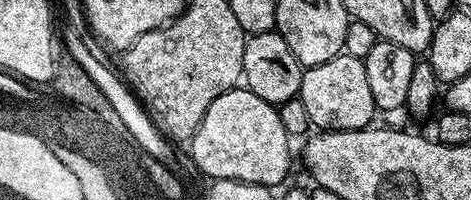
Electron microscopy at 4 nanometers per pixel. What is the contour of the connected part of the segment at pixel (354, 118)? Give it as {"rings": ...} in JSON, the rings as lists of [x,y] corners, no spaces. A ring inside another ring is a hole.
{"rings":[[[345,53],[332,57],[315,67],[307,67],[302,72],[302,84],[297,98],[302,100],[304,109],[308,109],[308,117],[315,128],[328,131],[359,131],[362,127],[371,126],[375,122],[376,108],[372,101],[372,89],[368,85],[368,73],[363,60]]]}

